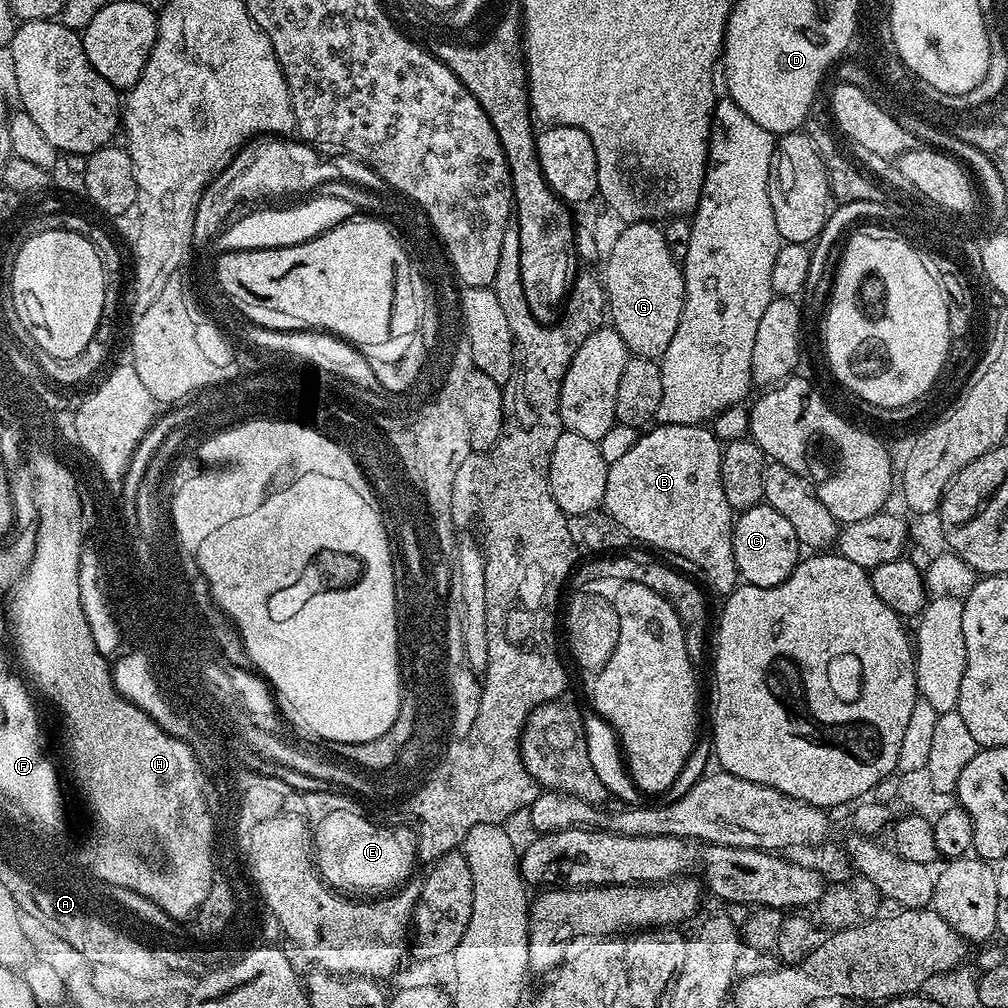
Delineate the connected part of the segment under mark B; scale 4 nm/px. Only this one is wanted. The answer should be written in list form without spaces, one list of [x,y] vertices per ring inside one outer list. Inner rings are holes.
[[[657,423],[640,434],[636,445],[622,458],[608,465],[602,508],[614,518],[614,522],[618,522],[618,526],[630,533],[633,541],[641,540],[652,548],[661,548],[689,560],[708,579],[709,589],[712,587],[716,592],[727,594],[737,588],[740,571],[734,562],[734,509],[730,502],[726,502],[726,494],[722,491],[721,451],[721,441],[712,433],[711,427]]]

